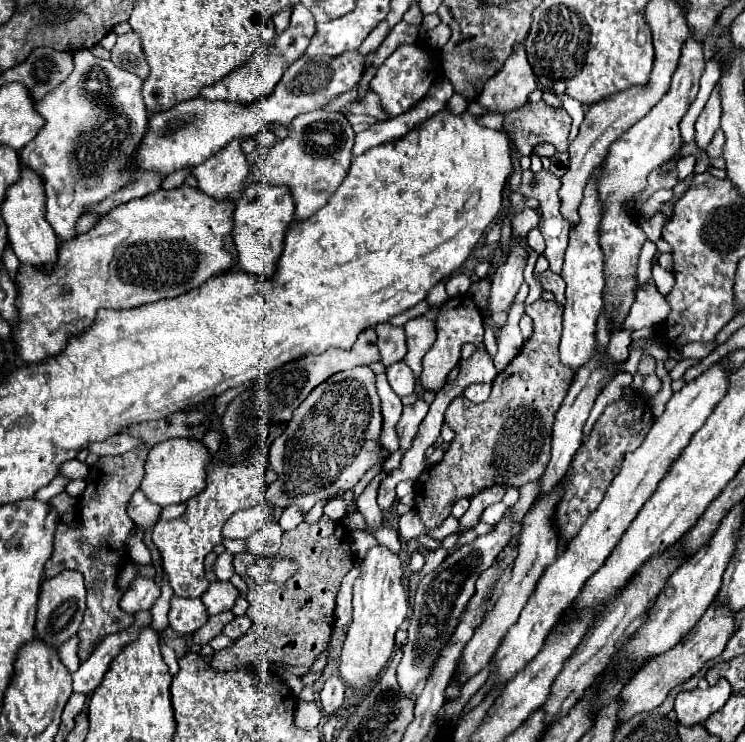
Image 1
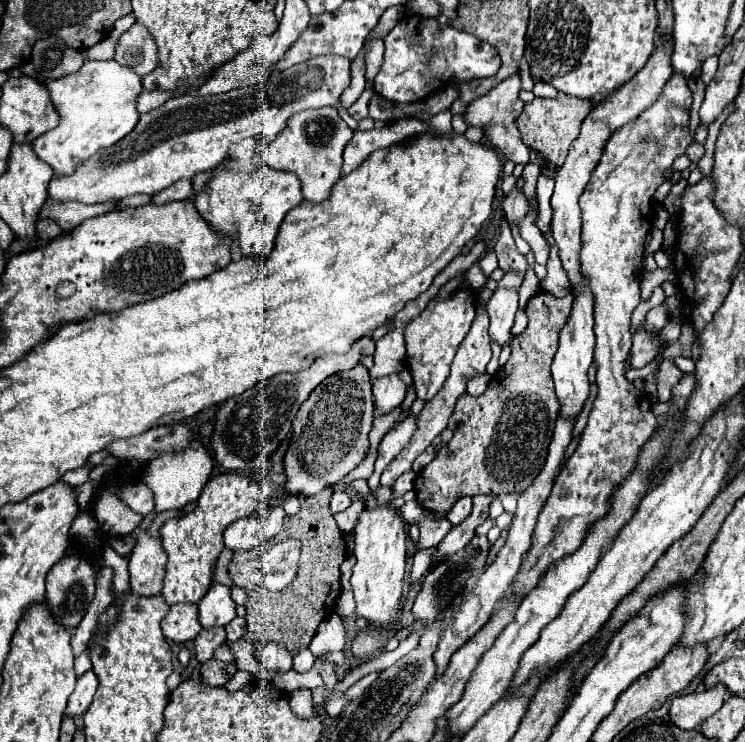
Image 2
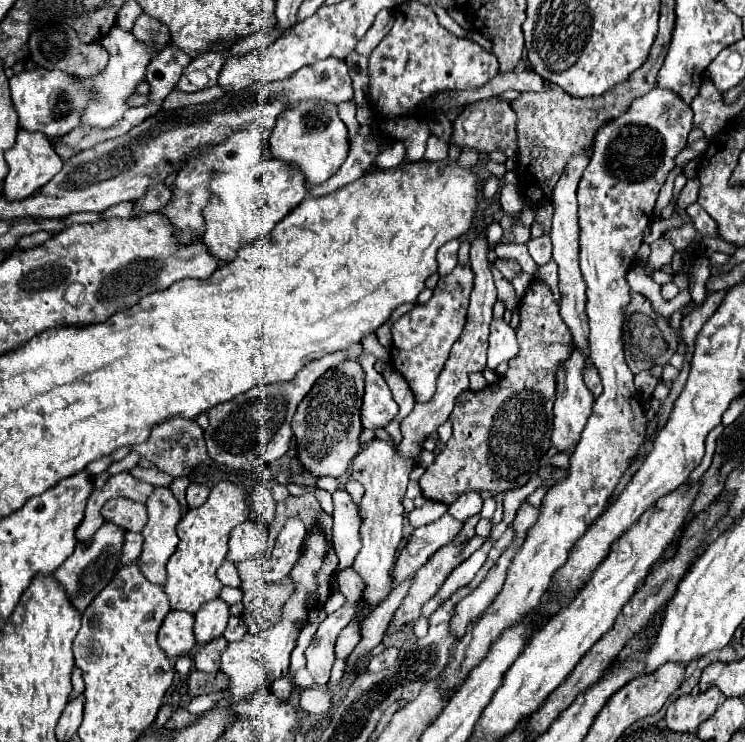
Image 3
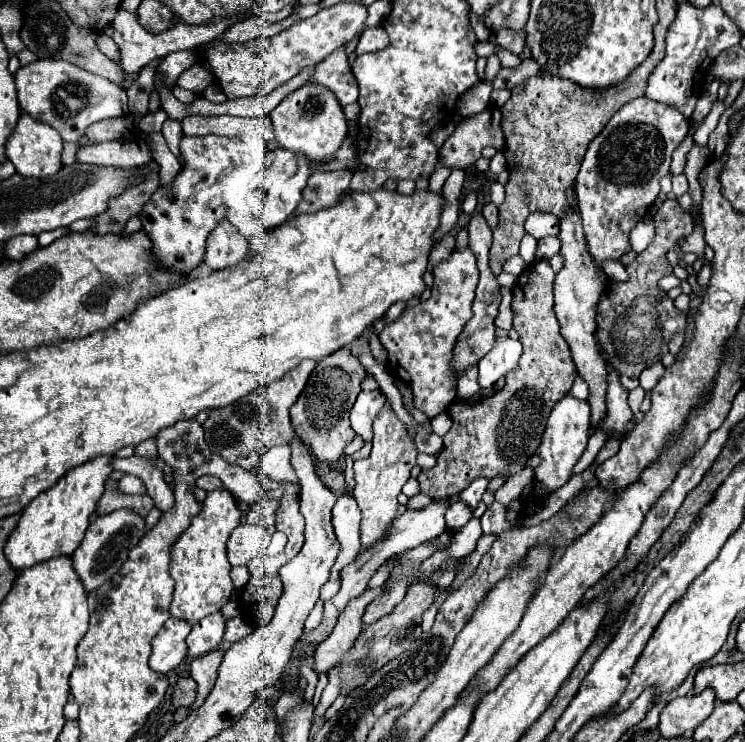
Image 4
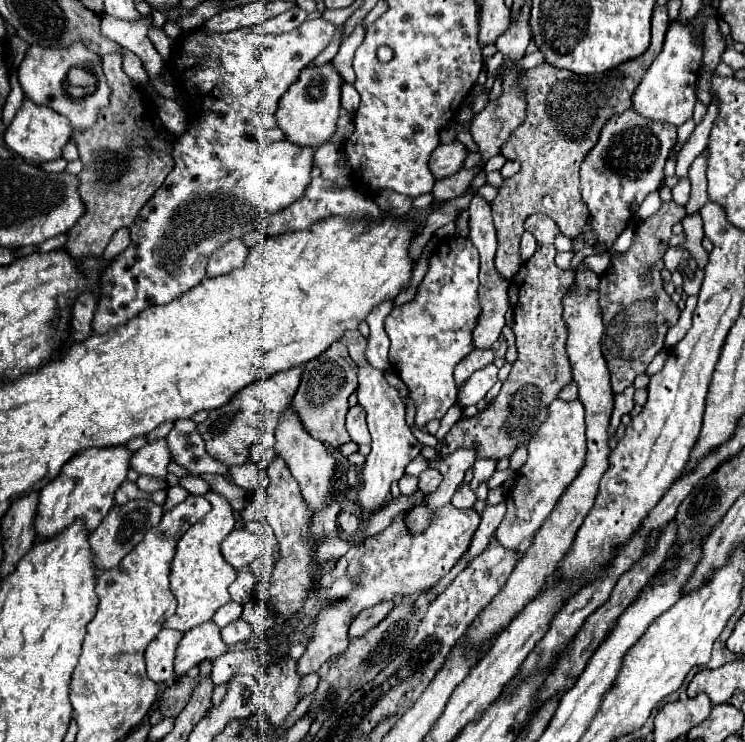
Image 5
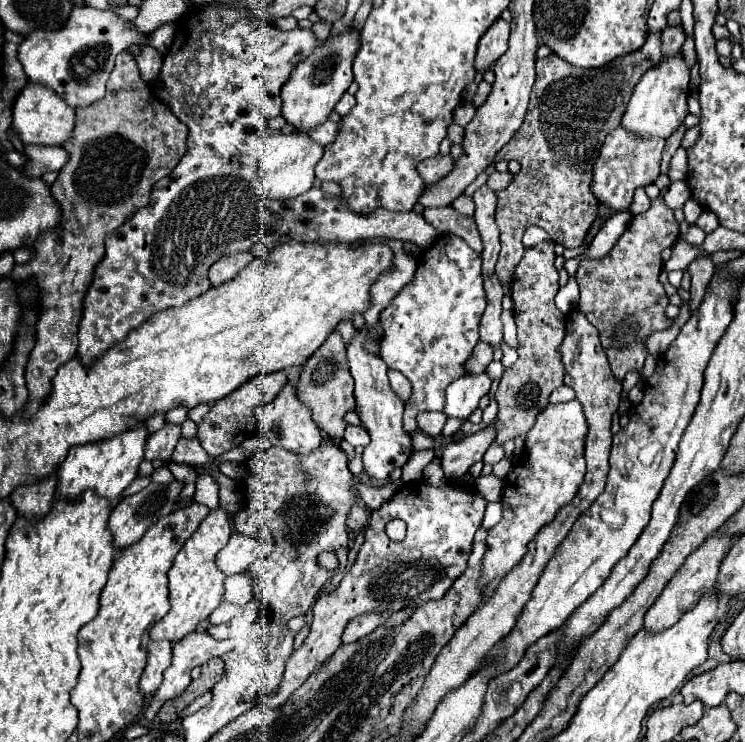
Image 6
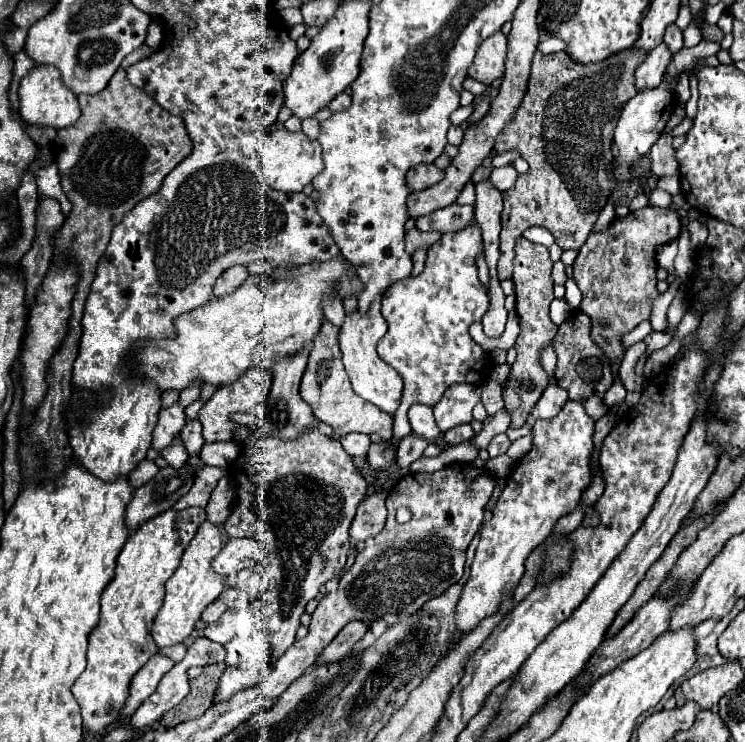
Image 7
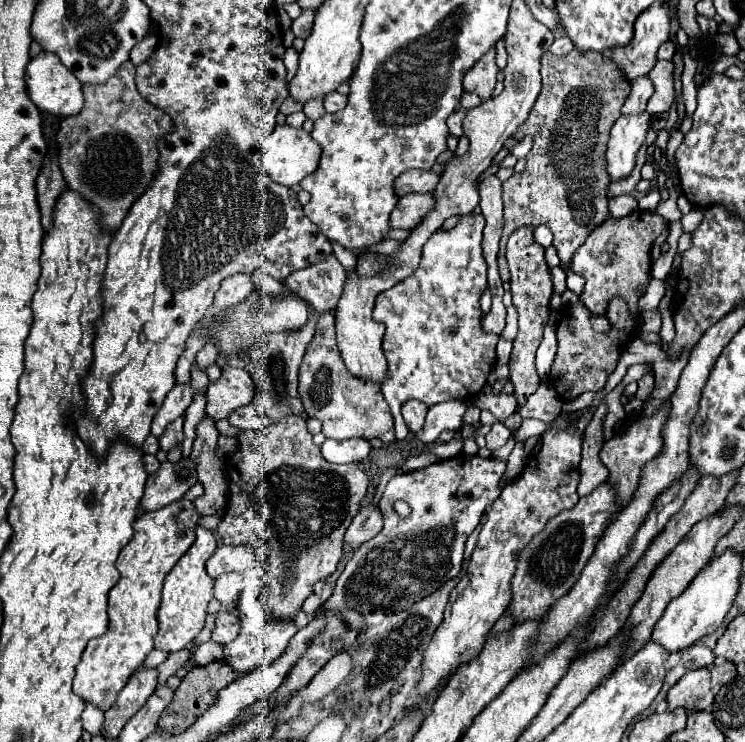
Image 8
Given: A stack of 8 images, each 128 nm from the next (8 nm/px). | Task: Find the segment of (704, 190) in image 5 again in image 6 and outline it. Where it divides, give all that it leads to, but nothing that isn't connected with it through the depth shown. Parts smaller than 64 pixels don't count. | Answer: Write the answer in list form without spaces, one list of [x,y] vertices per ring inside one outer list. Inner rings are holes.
[[[688,200],[682,210],[684,210],[684,216],[686,216],[686,222],[688,224],[694,224],[696,218],[700,216],[700,212],[702,212],[702,206],[696,200]]]

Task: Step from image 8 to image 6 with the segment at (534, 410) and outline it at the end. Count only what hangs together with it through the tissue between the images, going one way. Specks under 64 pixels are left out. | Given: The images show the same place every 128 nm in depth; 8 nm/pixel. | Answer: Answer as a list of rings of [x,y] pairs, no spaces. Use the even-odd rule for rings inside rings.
[[[560,386],[558,390],[554,390],[552,394],[550,394],[550,402],[552,404],[558,404],[558,402],[570,402],[570,400],[574,400],[576,396],[574,396],[574,390],[570,390],[568,386]]]

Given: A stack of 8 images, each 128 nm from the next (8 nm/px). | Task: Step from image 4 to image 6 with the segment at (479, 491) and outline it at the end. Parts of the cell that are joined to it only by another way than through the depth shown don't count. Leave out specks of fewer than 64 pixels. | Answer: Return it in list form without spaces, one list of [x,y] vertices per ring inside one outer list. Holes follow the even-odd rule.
[[[492,444],[490,448],[488,448],[488,452],[484,454],[484,458],[482,458],[482,462],[484,464],[496,464],[496,462],[500,462],[504,458],[504,448],[498,444]]]

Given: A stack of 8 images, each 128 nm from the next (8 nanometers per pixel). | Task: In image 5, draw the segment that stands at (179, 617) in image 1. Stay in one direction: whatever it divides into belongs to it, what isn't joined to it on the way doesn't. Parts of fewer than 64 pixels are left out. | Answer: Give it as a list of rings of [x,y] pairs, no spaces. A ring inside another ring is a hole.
[[[162,628],[158,636],[146,648],[146,672],[148,676],[160,684],[174,676],[174,652],[178,648],[178,640],[182,640],[184,632],[174,632],[172,628]]]

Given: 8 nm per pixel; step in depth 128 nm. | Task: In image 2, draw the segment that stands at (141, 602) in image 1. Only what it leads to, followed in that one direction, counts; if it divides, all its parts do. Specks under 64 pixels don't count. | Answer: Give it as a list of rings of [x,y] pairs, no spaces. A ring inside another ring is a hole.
[[[146,530],[130,554],[130,584],[138,596],[160,596],[166,554],[160,540],[152,540]]]

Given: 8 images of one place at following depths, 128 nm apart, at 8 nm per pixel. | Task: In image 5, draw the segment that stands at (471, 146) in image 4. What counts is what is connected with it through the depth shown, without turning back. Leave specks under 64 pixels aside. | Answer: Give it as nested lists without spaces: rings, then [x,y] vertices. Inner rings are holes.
[[[452,140],[450,144],[440,144],[436,152],[430,156],[430,170],[436,178],[452,176],[464,166],[466,156],[468,148],[460,140]]]

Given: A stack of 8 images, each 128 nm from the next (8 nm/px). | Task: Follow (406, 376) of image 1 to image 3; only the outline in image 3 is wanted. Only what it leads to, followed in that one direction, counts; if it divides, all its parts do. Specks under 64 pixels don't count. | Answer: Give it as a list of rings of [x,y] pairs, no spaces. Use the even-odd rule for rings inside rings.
[[[360,354],[358,362],[362,364],[366,372],[366,392],[364,392],[364,404],[362,404],[362,426],[364,428],[386,428],[390,420],[398,414],[398,404],[394,402],[394,396],[390,392],[390,386],[386,384],[384,376],[374,370],[372,356]]]

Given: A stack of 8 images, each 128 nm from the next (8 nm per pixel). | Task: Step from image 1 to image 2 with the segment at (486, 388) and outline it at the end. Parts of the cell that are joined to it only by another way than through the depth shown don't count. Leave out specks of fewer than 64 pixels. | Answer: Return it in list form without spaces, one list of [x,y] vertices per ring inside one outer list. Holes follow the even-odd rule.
[[[476,376],[474,380],[468,382],[468,394],[474,396],[474,398],[476,398],[476,396],[482,396],[482,394],[486,392],[488,382],[490,382],[490,376]]]

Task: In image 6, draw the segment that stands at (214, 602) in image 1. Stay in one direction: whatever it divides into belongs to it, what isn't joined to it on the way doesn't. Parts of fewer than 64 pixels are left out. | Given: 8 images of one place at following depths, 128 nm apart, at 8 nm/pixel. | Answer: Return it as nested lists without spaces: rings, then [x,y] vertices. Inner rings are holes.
[[[190,632],[186,638],[178,640],[172,648],[172,664],[164,672],[164,682],[156,690],[156,696],[146,710],[146,718],[152,720],[166,700],[174,700],[186,690],[192,668],[202,666],[210,658],[224,656],[230,650],[234,650],[232,640],[214,640],[208,632]]]

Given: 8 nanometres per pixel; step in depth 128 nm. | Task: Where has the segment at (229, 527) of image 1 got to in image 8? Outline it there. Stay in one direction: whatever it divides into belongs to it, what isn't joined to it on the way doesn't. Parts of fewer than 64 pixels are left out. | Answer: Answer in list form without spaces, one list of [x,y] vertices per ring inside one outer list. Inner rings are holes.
[[[220,546],[214,556],[206,562],[206,572],[214,578],[226,572],[236,572],[246,568],[254,560],[254,550],[244,546]]]

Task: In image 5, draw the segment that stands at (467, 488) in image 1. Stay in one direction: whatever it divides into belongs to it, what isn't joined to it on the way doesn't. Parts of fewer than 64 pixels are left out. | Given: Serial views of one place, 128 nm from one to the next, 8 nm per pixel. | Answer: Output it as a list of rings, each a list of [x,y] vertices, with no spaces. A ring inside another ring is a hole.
[[[532,214],[524,222],[524,228],[534,234],[538,242],[536,254],[522,266],[520,274],[510,286],[510,304],[514,308],[514,334],[518,358],[508,374],[500,394],[482,412],[472,418],[460,418],[446,438],[442,440],[440,458],[446,458],[458,448],[474,448],[476,458],[502,460],[510,458],[518,446],[526,444],[526,438],[538,432],[546,422],[546,408],[560,390],[572,382],[572,368],[566,356],[566,324],[562,320],[562,296],[574,282],[572,270],[560,270],[554,264],[554,238],[560,234],[558,226],[546,214]],[[424,470],[420,476],[418,476],[418,488],[422,494],[430,494],[438,488],[438,484],[442,482],[442,474],[438,470]]]

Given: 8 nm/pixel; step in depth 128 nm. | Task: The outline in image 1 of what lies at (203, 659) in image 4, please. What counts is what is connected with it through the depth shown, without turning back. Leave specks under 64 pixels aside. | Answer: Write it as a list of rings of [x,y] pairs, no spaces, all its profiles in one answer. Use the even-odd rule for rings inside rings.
[[[228,610],[228,612],[222,612],[222,614],[218,614],[218,616],[210,616],[208,618],[208,622],[200,628],[200,630],[196,630],[194,632],[194,642],[196,644],[208,644],[214,636],[218,636],[220,632],[222,632],[222,628],[224,628],[224,624],[226,622],[230,622],[230,620],[234,620],[234,614],[232,614],[232,610]]]

